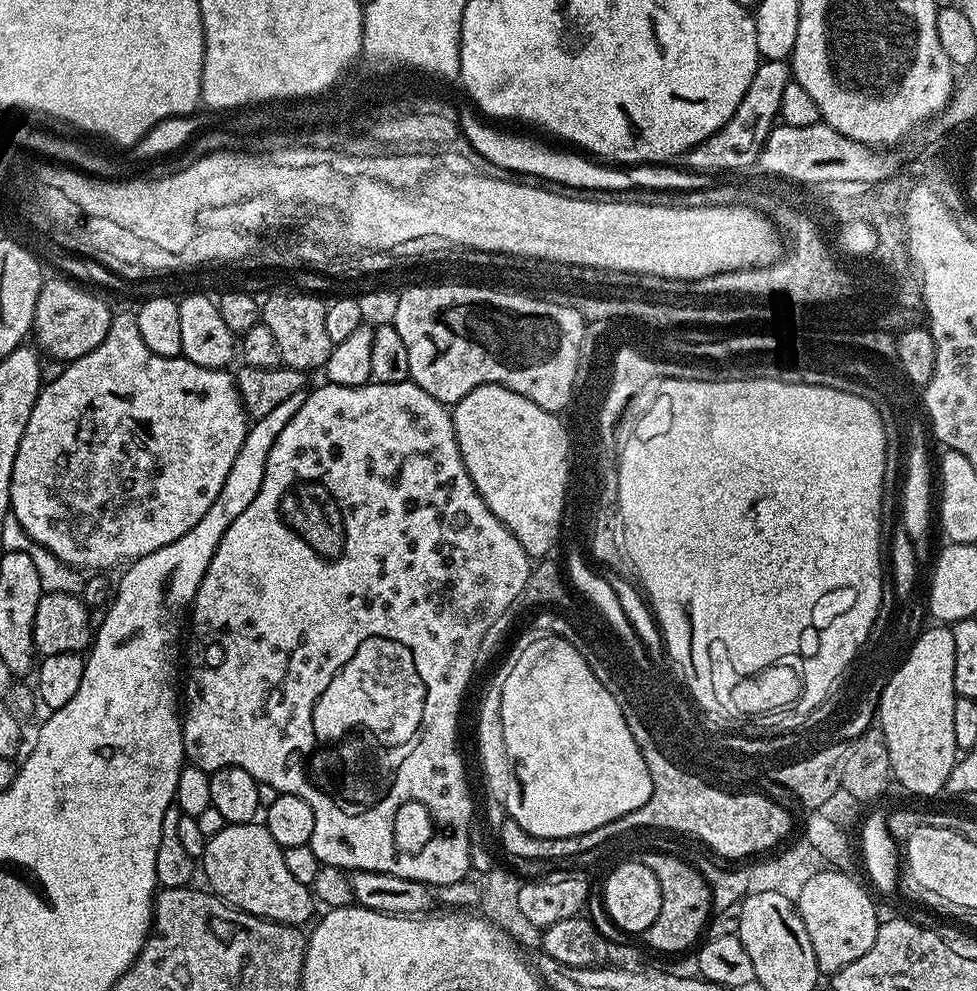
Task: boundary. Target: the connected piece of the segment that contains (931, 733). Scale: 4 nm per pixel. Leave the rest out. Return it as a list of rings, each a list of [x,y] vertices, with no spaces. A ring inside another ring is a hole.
[[[948,626],[932,627],[936,628],[926,629],[913,644],[911,641],[906,655],[895,669],[900,676],[900,726],[878,726],[890,754],[895,783],[900,783],[906,791],[916,796],[936,796],[940,791],[943,793],[958,759],[954,742],[954,702],[957,697],[954,690],[954,634]]]

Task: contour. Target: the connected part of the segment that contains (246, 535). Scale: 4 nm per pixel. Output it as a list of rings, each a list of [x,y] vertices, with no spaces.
[[[409,379],[397,384],[369,382],[360,388],[338,386],[327,382],[321,384],[321,388],[314,389],[312,393],[309,391],[299,401],[299,403],[301,402],[300,409],[285,422],[284,429],[277,434],[276,441],[272,444],[272,449],[263,457],[266,462],[266,474],[262,478],[262,490],[258,490],[258,498],[254,498],[254,502],[250,502],[250,506],[246,506],[246,510],[242,514],[238,514],[238,518],[234,518],[234,526],[230,526],[222,534],[222,542],[218,542],[214,558],[210,558],[210,566],[198,586],[196,597],[192,600],[190,627],[186,632],[186,644],[188,640],[189,650],[200,655],[200,664],[194,665],[189,670],[188,685],[185,688],[183,685],[182,688],[183,699],[184,696],[188,699],[188,705],[183,705],[182,708],[184,754],[193,765],[209,774],[217,772],[220,768],[241,768],[246,770],[246,774],[253,776],[257,784],[269,784],[283,795],[302,798],[302,802],[306,802],[306,806],[310,806],[310,810],[314,810],[314,834],[310,838],[308,847],[314,850],[314,854],[319,858],[321,864],[338,866],[349,873],[361,872],[362,870],[374,870],[376,872],[376,866],[378,864],[382,866],[382,856],[376,858],[374,850],[370,848],[372,846],[370,838],[372,838],[372,828],[374,828],[372,822],[376,820],[376,800],[378,800],[380,792],[384,796],[384,804],[380,804],[380,806],[396,806],[396,802],[400,802],[400,804],[408,802],[408,806],[412,808],[414,800],[420,802],[420,804],[426,802],[432,816],[442,820],[440,824],[444,824],[450,834],[448,834],[448,838],[432,838],[430,846],[424,850],[424,856],[428,856],[428,860],[430,860],[430,854],[434,856],[434,852],[436,852],[436,858],[438,858],[436,862],[424,862],[424,864],[434,864],[434,868],[432,870],[414,870],[410,874],[412,874],[412,880],[417,880],[429,886],[453,884],[465,879],[472,867],[469,852],[469,829],[474,820],[474,817],[472,817],[472,796],[468,793],[468,780],[464,777],[464,760],[460,757],[459,750],[456,749],[456,723],[460,720],[460,703],[463,702],[464,691],[467,690],[468,683],[472,680],[472,671],[476,668],[476,659],[480,656],[480,647],[484,644],[484,635],[495,626],[496,619],[516,599],[519,601],[523,597],[524,588],[527,585],[528,576],[533,570],[533,565],[530,563],[526,550],[522,550],[518,538],[514,538],[514,534],[510,534],[510,530],[506,530],[506,526],[502,522],[498,522],[498,518],[494,518],[490,506],[486,506],[486,502],[482,502],[482,498],[462,462],[462,454],[452,425],[452,414],[445,404],[430,398],[430,394],[426,394],[426,390],[422,390]]]

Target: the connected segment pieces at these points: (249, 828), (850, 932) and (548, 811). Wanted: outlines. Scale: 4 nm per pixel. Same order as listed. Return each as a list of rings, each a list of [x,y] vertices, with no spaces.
[[[260,822],[225,824],[222,830],[218,830],[218,834],[208,837],[202,857],[202,876],[203,872],[205,878],[208,879],[209,885],[207,884],[207,887],[221,900],[225,900],[234,908],[241,908],[243,912],[259,916],[262,920],[304,926],[304,923],[307,925],[313,919],[312,911],[318,908],[311,887],[302,882],[297,882],[290,875],[290,870],[286,867],[284,849],[280,847],[278,842],[274,842],[270,830]]]
[[[820,871],[800,887],[797,895],[800,897],[794,900],[796,910],[806,926],[806,934],[810,934],[814,958],[824,974],[842,970],[850,966],[850,962],[858,962],[858,958],[862,958],[862,954],[874,946],[874,938],[882,923],[881,917],[876,917],[873,893],[867,888],[868,893],[854,877],[841,871]]]
[[[582,654],[570,658],[566,664],[556,664],[558,672],[522,672],[522,666],[515,666],[514,675],[508,676],[508,688],[498,694],[498,705],[501,708],[502,736],[505,739],[508,757],[513,765],[518,766],[519,779],[522,792],[522,805],[524,808],[524,828],[532,836],[577,836],[588,832],[592,828],[606,826],[609,820],[621,820],[626,814],[641,808],[652,793],[652,775],[648,772],[646,762],[640,753],[638,742],[630,732],[626,718],[619,709],[614,694],[608,693],[606,687],[595,677],[594,671],[584,663]]]

